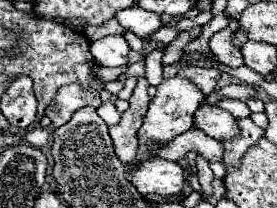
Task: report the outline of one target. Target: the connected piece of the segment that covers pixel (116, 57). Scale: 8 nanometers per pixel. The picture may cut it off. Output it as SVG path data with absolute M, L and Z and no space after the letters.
M119 34L105 36L91 44L91 54L101 66L123 66L127 62L129 50L129 42Z

